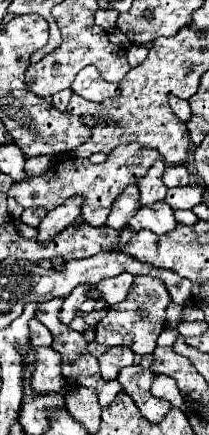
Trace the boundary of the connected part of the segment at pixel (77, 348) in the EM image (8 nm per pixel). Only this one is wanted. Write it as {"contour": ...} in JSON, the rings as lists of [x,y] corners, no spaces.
{"contour":[[[52,299],[52,301],[46,301],[46,303],[40,303],[38,309],[36,309],[36,317],[40,319],[40,323],[44,323],[48,327],[48,331],[52,333],[54,337],[54,343],[52,347],[62,355],[62,373],[68,381],[68,387],[92,387],[96,389],[98,393],[98,399],[100,399],[100,405],[102,407],[108,407],[114,397],[118,395],[118,391],[122,391],[120,383],[118,381],[104,381],[100,377],[100,371],[98,371],[98,359],[94,355],[88,353],[86,345],[88,341],[84,339],[82,333],[70,329],[68,325],[62,325],[60,319],[58,319],[58,313],[60,313],[60,307],[62,307],[62,299]]]}

